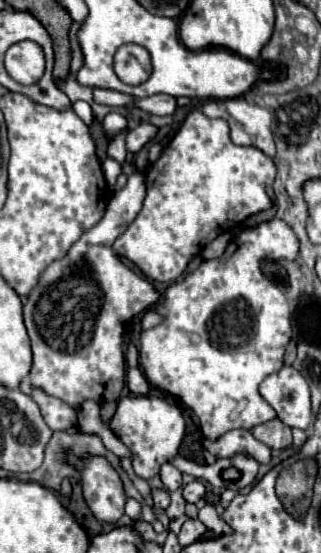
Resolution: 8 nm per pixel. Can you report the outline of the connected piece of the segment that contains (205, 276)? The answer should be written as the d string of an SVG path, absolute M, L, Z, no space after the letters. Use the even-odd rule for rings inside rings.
M277 218L263 222L255 228L247 228L233 242L229 242L225 254L215 260L205 260L189 272L181 282L173 282L165 288L155 312L163 316L163 322L155 328L141 332L139 366L147 380L161 390L177 396L189 406L203 428L203 436L219 438L233 428L251 430L257 424L275 418L275 410L261 398L259 384L283 368L283 352L291 340L291 308L287 296L263 276L259 262L263 258L297 258L299 240L295 232Z

